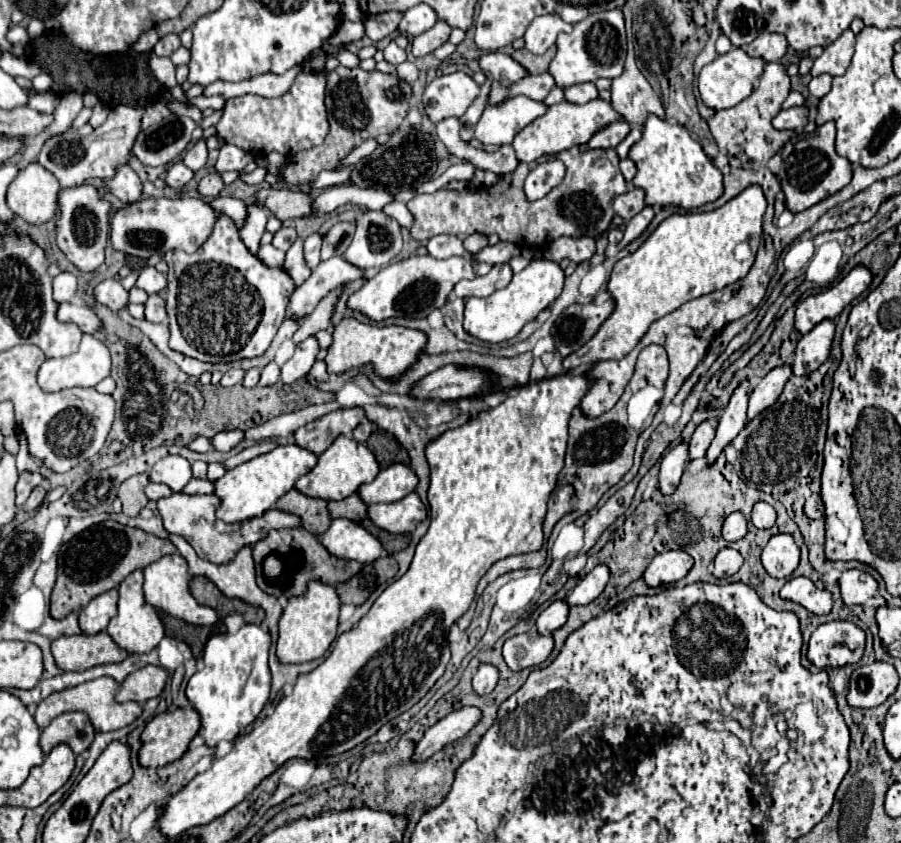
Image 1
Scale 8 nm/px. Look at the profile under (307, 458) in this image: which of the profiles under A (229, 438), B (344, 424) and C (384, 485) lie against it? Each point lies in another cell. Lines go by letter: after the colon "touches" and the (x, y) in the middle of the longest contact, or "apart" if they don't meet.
A: apart
B: touches (306, 449)
C: apart

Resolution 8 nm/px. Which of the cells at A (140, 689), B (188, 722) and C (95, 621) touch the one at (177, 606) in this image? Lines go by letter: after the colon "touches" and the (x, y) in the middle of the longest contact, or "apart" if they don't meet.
A: apart
B: apart
C: apart

